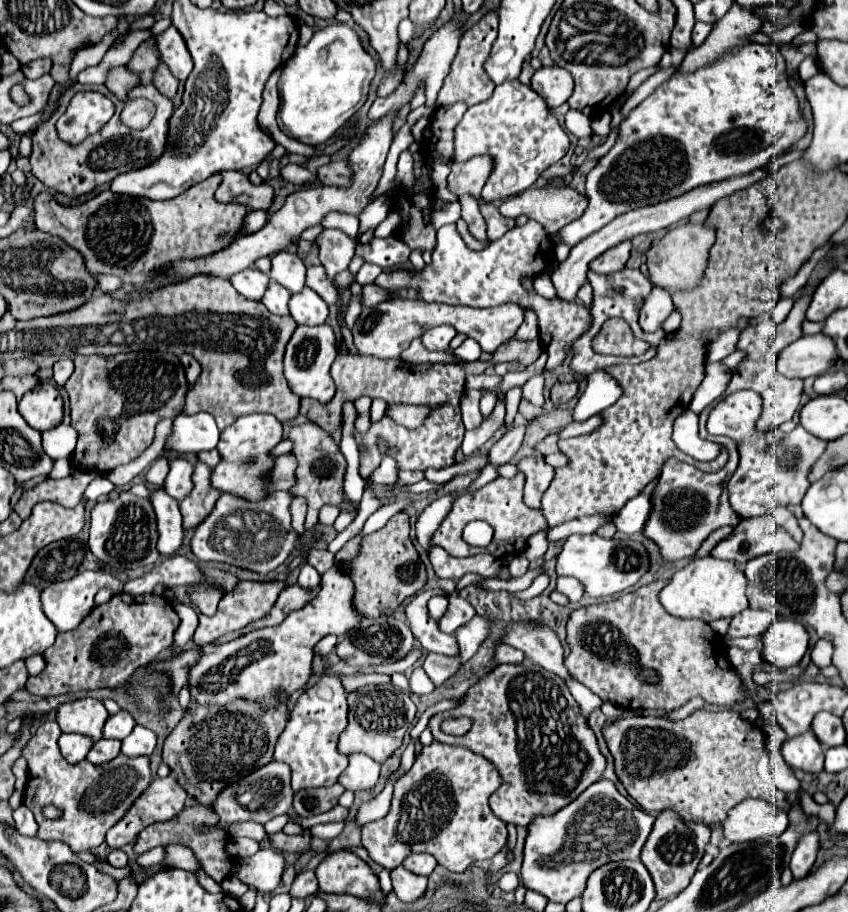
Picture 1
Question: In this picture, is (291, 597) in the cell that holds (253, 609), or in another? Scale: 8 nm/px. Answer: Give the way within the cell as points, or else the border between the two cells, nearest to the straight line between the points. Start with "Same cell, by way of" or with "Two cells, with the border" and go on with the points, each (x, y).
Two cells, with the border (217, 643), (222, 636), (243, 630), (246, 626), (268, 616), (278, 596), (287, 586)

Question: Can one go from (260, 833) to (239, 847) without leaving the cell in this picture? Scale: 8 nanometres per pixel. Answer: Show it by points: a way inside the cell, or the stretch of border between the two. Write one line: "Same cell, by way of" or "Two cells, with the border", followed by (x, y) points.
Two cells, with the border (229, 837), (244, 837), (259, 841)

